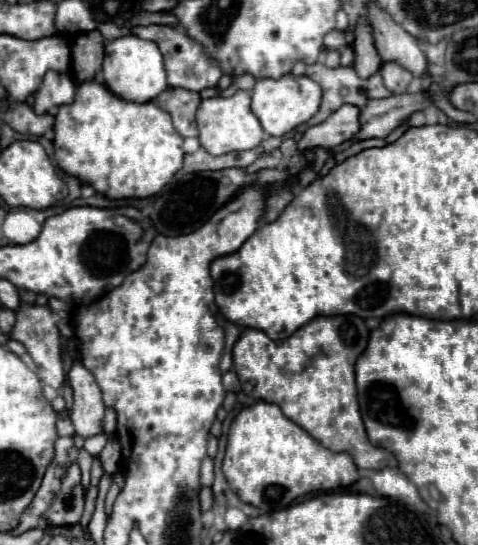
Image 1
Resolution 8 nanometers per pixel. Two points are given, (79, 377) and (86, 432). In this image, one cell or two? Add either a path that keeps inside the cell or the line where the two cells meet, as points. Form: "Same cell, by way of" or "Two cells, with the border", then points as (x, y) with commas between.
Same cell, by way of (87, 403)

